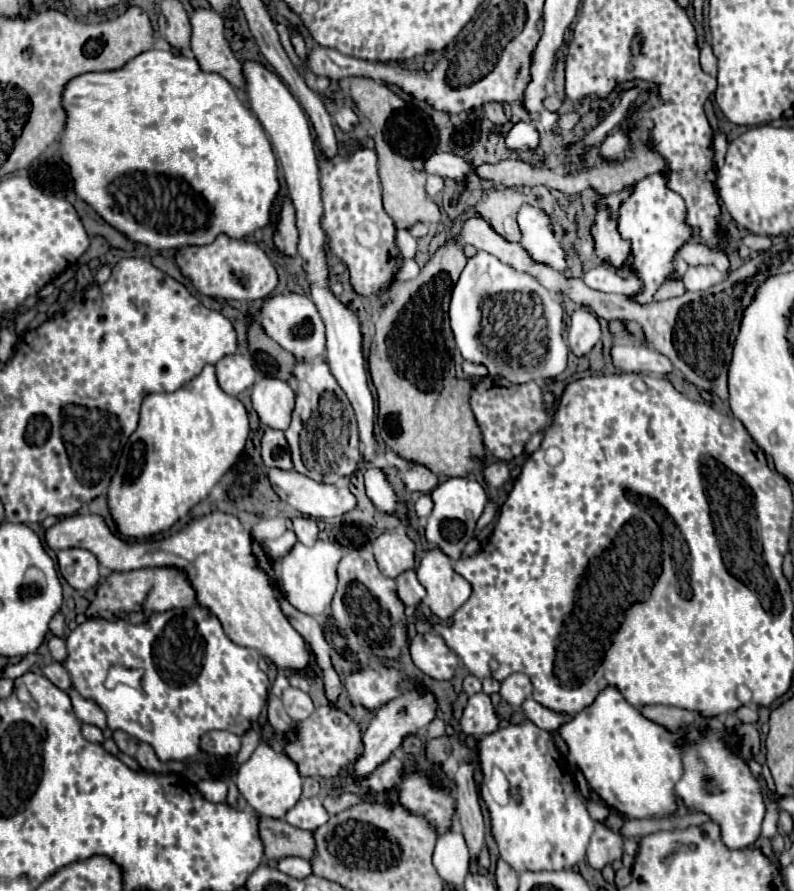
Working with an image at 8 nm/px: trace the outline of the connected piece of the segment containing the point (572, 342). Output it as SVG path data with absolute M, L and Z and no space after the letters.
M581 307L571 315L569 325L569 347L575 355L585 355L601 339L599 319L593 311Z

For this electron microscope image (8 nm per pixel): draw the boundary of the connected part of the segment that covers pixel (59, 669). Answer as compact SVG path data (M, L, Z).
M51 663L51 665L45 665L43 669L41 669L41 673L53 683L53 685L57 685L59 689L63 689L63 691L67 691L69 687L71 687L71 679L69 679L69 673L67 673L67 669L61 665L61 663Z

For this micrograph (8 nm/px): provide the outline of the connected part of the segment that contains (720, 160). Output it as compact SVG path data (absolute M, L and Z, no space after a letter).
M717 132L714 136L713 147L715 151L715 167L720 168L725 162L725 155L727 152L728 142L725 134Z

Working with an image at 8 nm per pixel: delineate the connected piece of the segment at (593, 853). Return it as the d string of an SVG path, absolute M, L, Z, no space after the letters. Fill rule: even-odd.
M597 823L591 843L587 847L587 863L595 869L611 865L615 859L623 857L623 843L625 837L621 833L615 833L607 829L603 823Z

